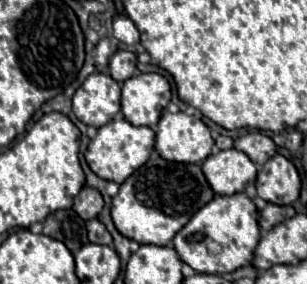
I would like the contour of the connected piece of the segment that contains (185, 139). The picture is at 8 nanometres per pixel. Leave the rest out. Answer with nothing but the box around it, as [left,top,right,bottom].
[156,110,212,164]

